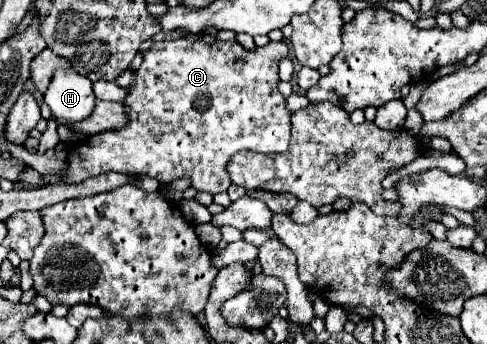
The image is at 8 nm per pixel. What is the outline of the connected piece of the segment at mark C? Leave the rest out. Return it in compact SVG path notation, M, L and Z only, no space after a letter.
M180 38L180 40L174 40L174 42L154 42L154 46L144 52L144 62L140 64L140 68L136 70L136 80L134 84L130 86L130 94L126 96L124 100L124 106L126 106L126 112L130 114L130 122L128 126L120 128L120 130L112 130L112 132L102 132L102 134L94 134L94 136L88 136L86 140L82 140L80 144L76 144L70 154L68 154L68 160L66 160L66 170L62 174L42 174L42 180L44 184L78 184L90 176L98 176L98 174L104 174L104 172L128 172L128 174L134 174L134 176L152 176L156 178L160 184L170 184L174 180L180 180L180 178L188 178L190 186L196 188L198 192L200 190L206 190L210 194L218 194L218 192L224 192L226 188L230 188L230 176L228 176L228 160L232 158L232 154L240 152L240 150L252 150L252 152L262 152L262 154L270 154L270 152L286 152L288 150L288 142L290 142L290 112L286 110L286 104L284 104L284 96L278 92L278 62L282 58L288 56L288 44L282 40L282 42L270 42L268 46L264 48L256 48L254 52L248 52L244 50L236 40L230 40L230 42L214 42L214 44L206 44L206 42L200 42L200 40L188 40L188 38Z

